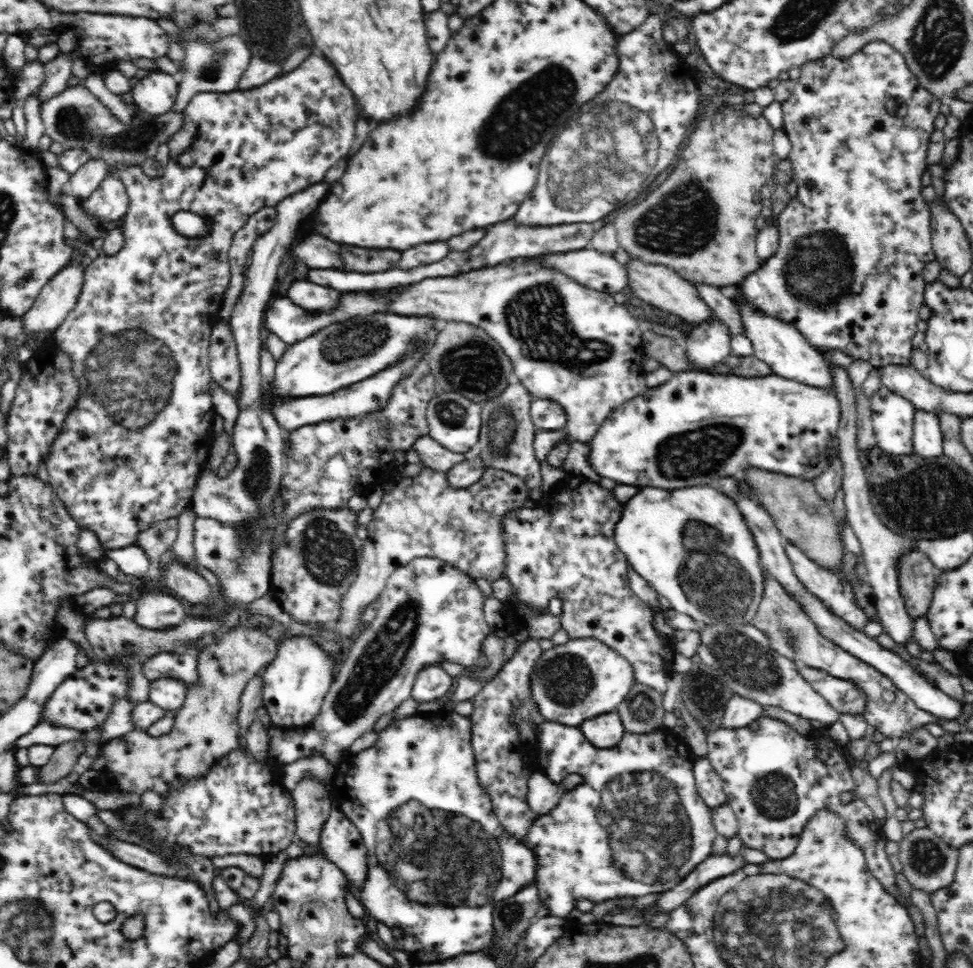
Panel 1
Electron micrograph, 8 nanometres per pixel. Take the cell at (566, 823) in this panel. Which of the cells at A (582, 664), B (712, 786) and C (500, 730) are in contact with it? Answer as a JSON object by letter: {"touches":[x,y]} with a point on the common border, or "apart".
{"A":{"touches":[561,723]},"B":{"touches":[697,788]},"C":{"touches":[529,830]}}

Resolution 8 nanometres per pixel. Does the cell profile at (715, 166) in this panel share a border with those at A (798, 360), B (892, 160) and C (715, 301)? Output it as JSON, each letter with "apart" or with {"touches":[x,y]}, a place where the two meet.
{"A":{"touches":[730,286]},"B":{"touches":[749,273]},"C":{"touches":[708,283]}}

